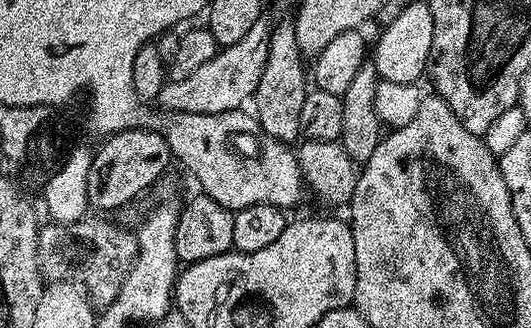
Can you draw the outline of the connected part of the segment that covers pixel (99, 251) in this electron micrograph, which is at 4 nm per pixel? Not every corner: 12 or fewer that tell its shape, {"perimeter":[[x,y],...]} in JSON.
{"perimeter":[[103,215],[39,230],[44,282],[102,311],[139,254]]}

